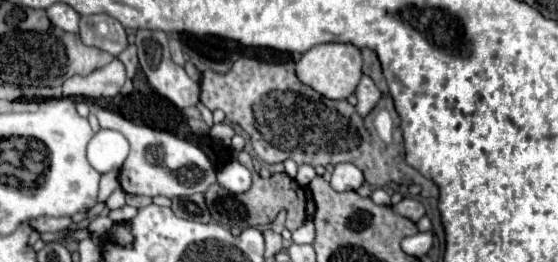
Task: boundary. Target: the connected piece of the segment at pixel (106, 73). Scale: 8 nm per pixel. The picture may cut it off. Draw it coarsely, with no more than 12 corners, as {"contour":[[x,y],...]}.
{"contour":[[118,59],[62,85],[64,97],[114,97],[126,81]]}

